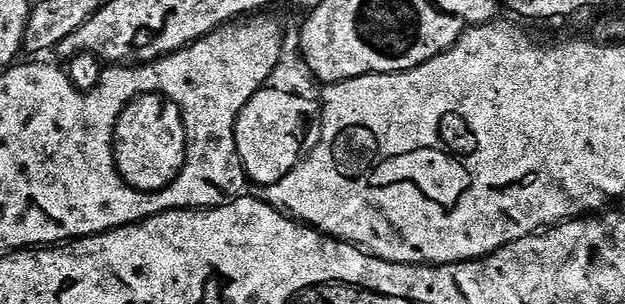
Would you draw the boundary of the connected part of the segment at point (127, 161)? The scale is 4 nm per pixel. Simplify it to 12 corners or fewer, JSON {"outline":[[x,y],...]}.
{"outline":[[136,96],[115,125],[120,176],[169,187],[188,132],[176,103]]}

